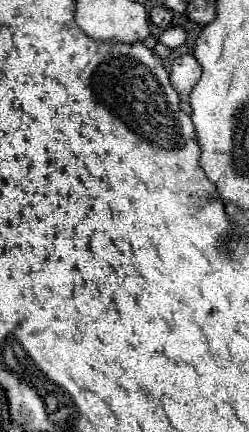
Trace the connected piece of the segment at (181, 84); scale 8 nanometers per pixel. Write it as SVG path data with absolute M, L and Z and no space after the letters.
M184 54L184 56L178 56L174 62L172 62L172 72L170 72L170 80L172 84L176 86L176 90L180 92L182 98L186 98L192 90L192 86L198 82L202 74L202 68L200 64L196 62L196 58L192 54Z

